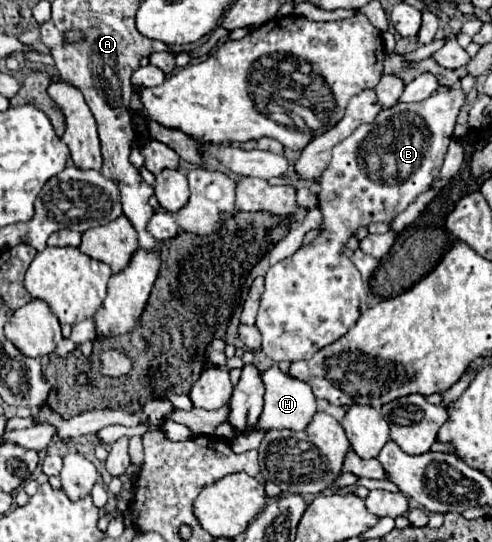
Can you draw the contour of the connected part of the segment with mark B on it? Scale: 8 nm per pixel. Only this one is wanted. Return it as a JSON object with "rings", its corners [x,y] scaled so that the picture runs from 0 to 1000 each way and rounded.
{"rings":[[[892,164],[852,190],[807,190],[791,201],[778,201],[762,216],[762,223],[726,234],[677,275],[677,293],[648,330],[648,386],[657,393],[648,434],[628,452],[612,452],[591,474],[551,489],[539,507],[539,537],[530,544],[518,600],[530,611],[535,651],[543,659],[563,670],[628,662],[648,644],[697,622],[722,600],[734,574],[750,570],[754,555],[746,544],[746,530],[734,515],[730,496],[709,474],[701,474],[701,452],[726,430],[726,423],[746,419],[750,411],[799,408],[803,397],[823,389],[848,367],[848,360],[864,356],[876,345],[900,304],[937,194],[941,186],[933,164]]]}

